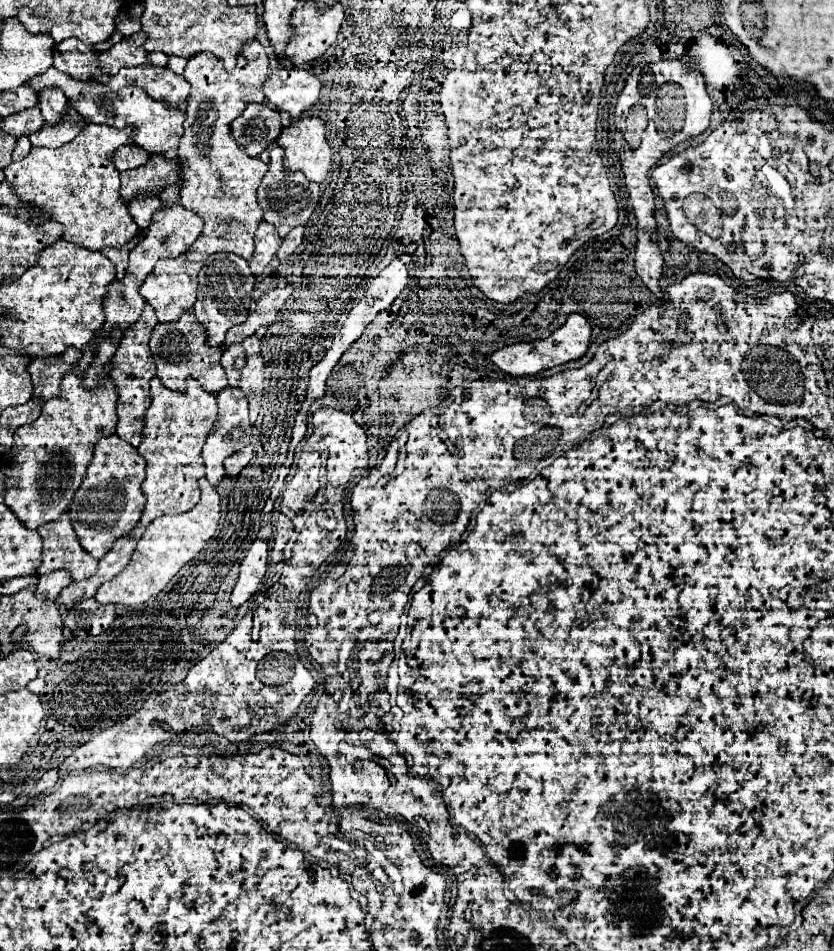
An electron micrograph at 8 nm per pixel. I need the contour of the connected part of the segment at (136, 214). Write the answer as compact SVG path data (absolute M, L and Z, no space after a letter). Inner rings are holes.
M146 196L146 198L134 198L130 202L130 206L128 206L128 212L134 218L134 222L142 230L146 230L150 226L150 222L152 222L152 214L156 210L162 210L162 208L164 208L164 204L156 196Z

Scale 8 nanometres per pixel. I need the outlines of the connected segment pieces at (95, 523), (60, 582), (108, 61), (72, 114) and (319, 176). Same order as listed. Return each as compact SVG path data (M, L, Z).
M112 434L96 442L94 458L86 470L80 490L70 504L70 520L82 548L94 558L102 558L118 538L128 536L144 510L142 482L146 478L146 462L134 446Z
M54 570L46 576L40 576L38 588L36 588L36 598L40 600L56 600L60 590L70 584L70 574L66 570Z
M136 32L132 36L122 38L116 46L112 46L106 52L98 54L98 64L102 70L106 70L108 74L116 74L120 68L128 68L128 66L140 66L146 62L148 52L144 50L144 42L146 42L146 34L144 32Z
M70 106L68 116L64 118L64 122L56 124L56 126L44 126L44 130L36 132L30 136L32 146L42 146L42 148L60 148L68 142L72 142L82 128L86 126L86 120Z
M304 117L286 126L278 138L278 146L284 148L284 168L296 172L302 170L310 182L322 184L332 166L332 150L326 138L324 120Z

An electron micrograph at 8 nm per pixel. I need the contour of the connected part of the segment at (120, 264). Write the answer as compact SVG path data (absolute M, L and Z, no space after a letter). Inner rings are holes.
M136 234L136 238L132 238L132 242L128 242L128 246L122 246L120 250L100 250L100 252L102 252L106 258L110 258L110 262L116 266L118 278L122 278L122 276L126 274L128 254L130 254L130 250L134 248L134 244L138 242L138 238L140 238L140 234Z

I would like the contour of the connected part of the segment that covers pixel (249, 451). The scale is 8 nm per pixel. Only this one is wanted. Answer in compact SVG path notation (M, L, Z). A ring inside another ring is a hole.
M248 445L245 448L242 448L240 452L232 454L224 464L226 464L226 472L228 476L238 476L242 472L242 468L248 466L248 462L252 459L254 454L254 449L252 445Z

